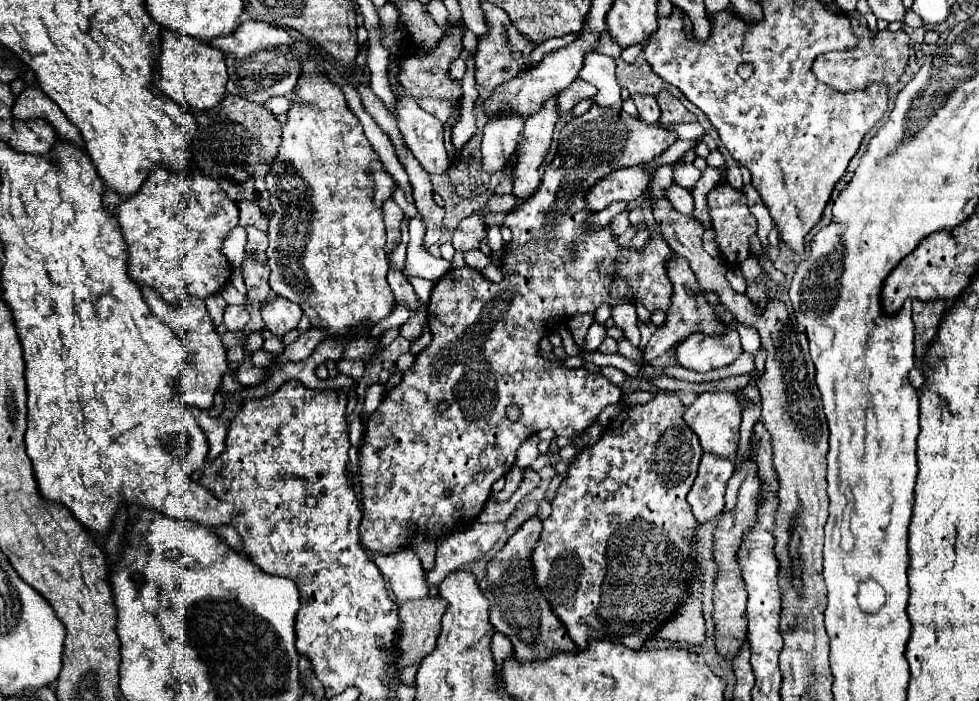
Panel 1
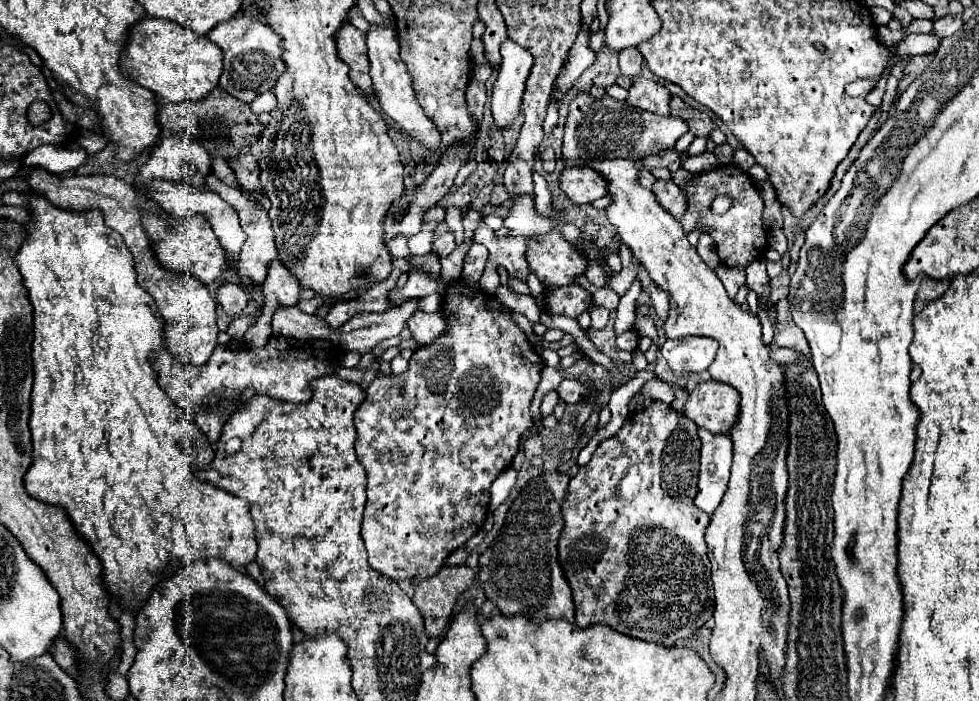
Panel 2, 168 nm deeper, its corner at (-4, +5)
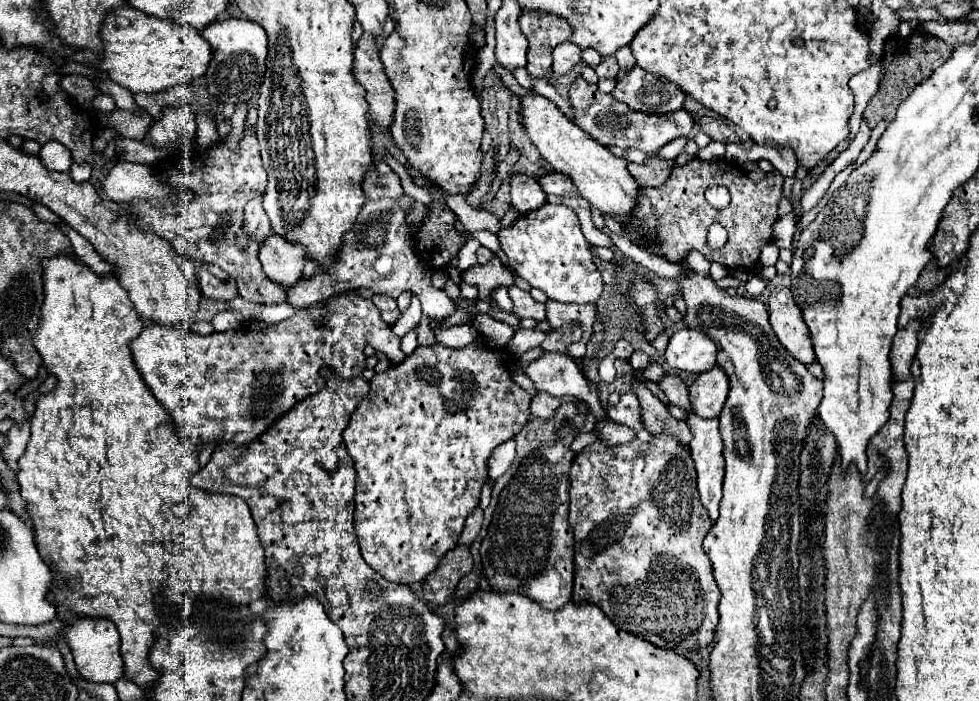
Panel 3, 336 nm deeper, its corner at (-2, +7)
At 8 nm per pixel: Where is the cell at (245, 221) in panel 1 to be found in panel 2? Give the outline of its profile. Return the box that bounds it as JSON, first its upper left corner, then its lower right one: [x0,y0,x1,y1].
[229,149,261,193]

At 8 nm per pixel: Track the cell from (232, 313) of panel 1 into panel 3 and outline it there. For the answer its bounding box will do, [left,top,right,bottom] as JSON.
[197,263,237,301]

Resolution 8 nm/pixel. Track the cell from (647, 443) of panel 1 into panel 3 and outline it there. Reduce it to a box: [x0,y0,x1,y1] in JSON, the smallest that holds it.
[569,435,719,651]

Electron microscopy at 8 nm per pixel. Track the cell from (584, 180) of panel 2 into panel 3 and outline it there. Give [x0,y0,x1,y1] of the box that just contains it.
[537,173,575,195]

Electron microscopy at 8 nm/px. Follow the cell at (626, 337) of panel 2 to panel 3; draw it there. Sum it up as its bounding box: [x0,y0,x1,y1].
[613,339,633,359]

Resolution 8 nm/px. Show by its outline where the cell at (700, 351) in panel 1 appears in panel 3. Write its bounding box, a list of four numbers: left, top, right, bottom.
[665,329,715,373]

